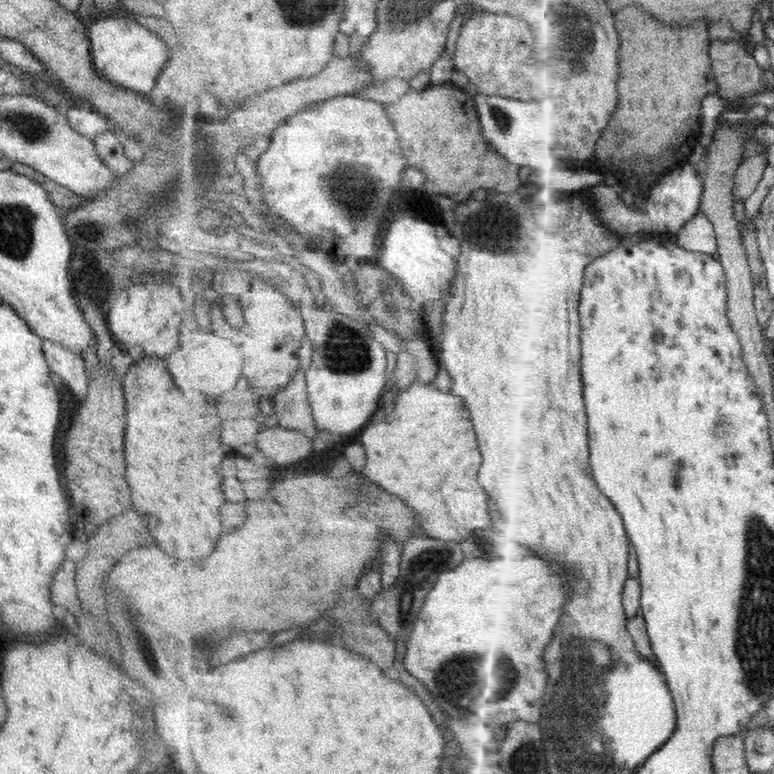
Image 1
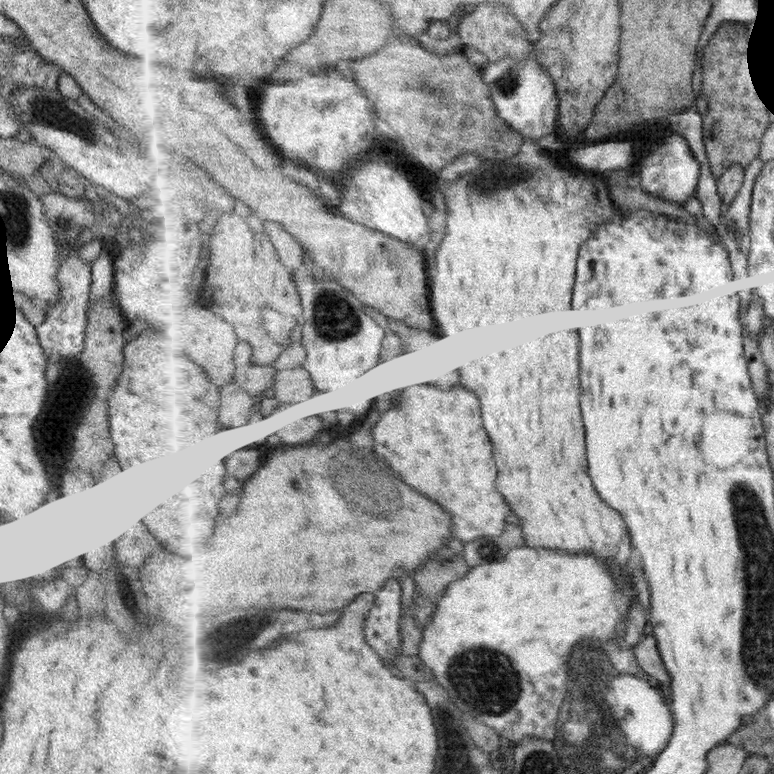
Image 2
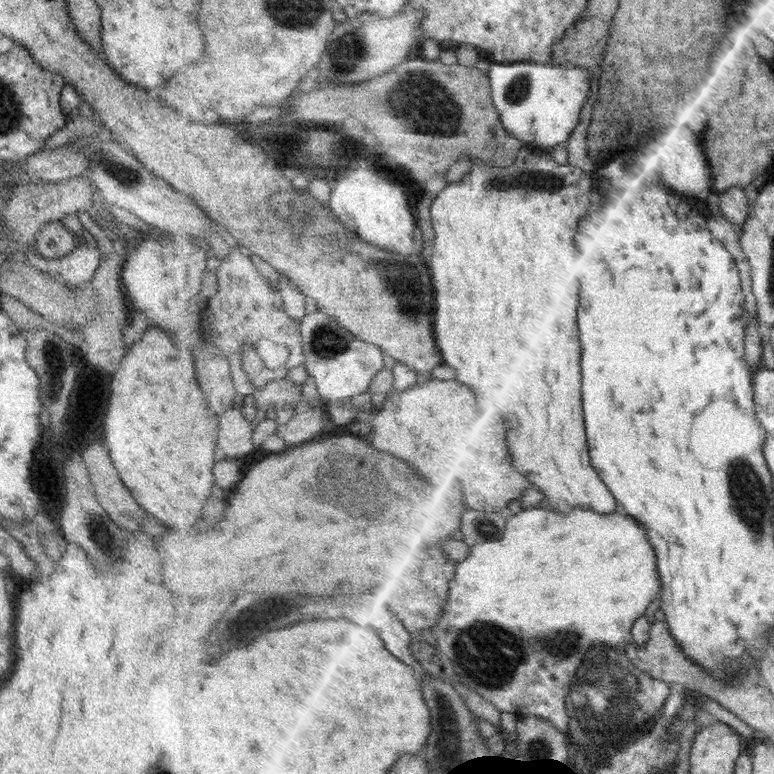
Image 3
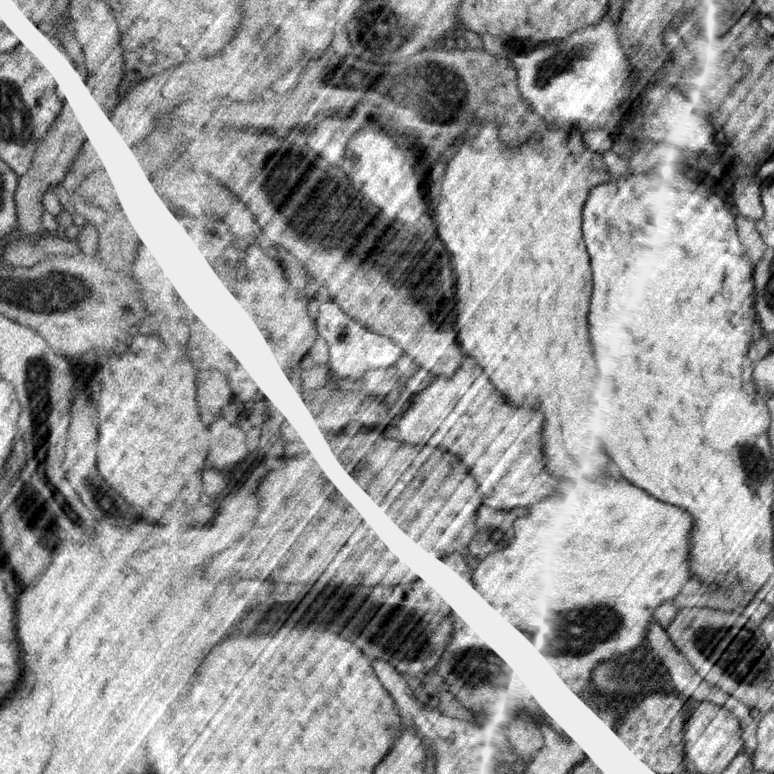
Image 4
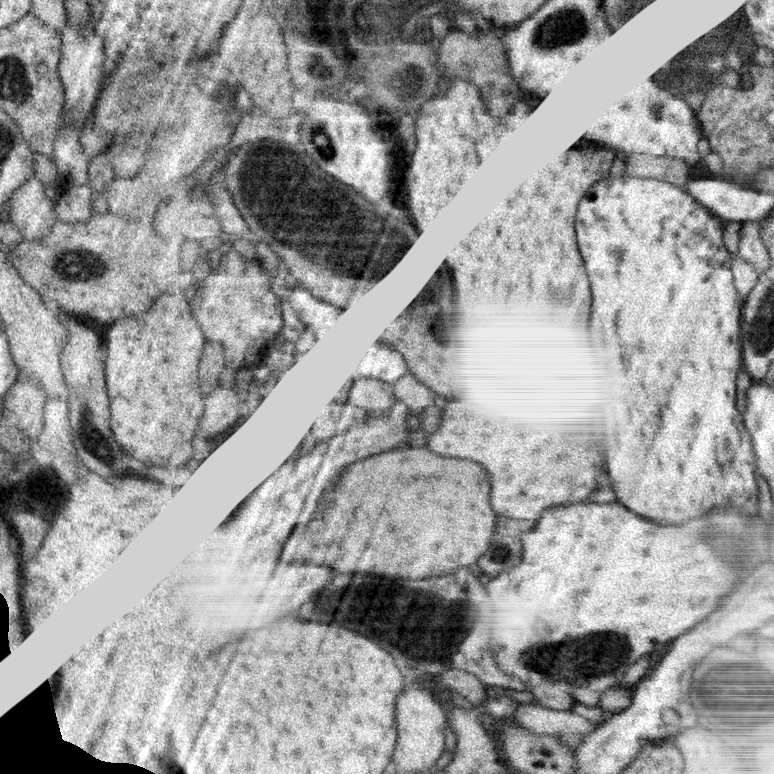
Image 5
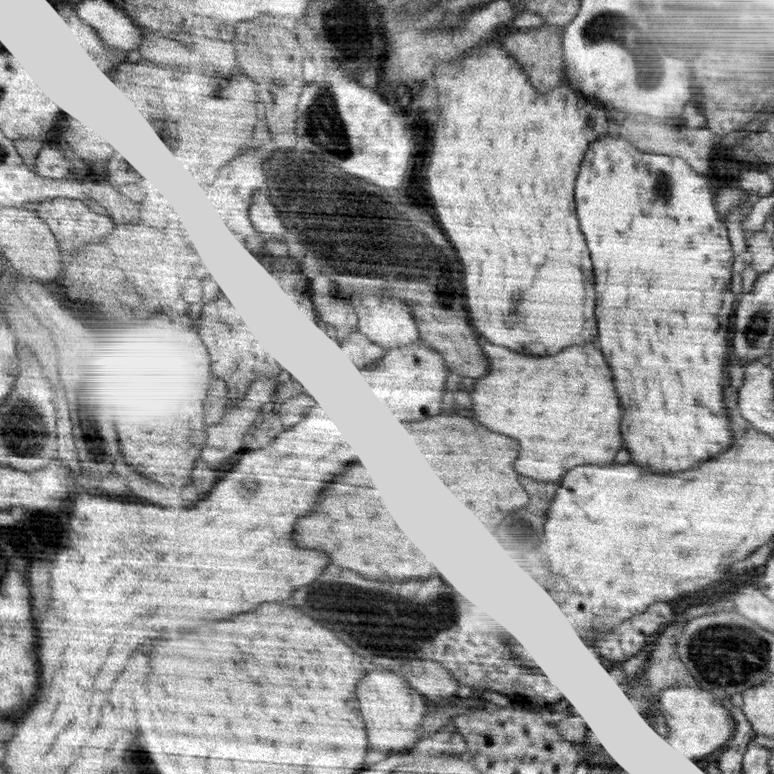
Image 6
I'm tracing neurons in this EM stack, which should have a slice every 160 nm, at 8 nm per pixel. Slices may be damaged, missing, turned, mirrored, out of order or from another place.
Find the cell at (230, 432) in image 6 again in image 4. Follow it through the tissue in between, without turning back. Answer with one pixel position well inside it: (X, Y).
(228, 442)

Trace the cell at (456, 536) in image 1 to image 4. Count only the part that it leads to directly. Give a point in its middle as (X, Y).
(465, 412)

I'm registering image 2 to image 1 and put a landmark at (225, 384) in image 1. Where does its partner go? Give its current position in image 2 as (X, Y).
(221, 359)

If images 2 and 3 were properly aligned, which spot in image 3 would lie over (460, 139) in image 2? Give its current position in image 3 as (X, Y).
(458, 161)

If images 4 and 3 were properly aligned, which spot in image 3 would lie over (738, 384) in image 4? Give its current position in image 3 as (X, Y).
(727, 397)

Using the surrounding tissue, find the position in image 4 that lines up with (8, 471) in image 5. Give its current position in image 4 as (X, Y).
(5, 506)

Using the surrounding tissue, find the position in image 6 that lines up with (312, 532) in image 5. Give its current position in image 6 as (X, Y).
(282, 525)

